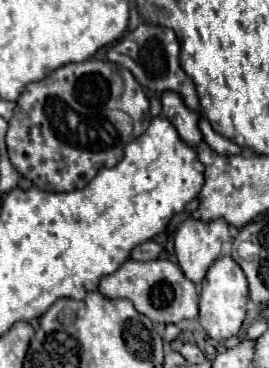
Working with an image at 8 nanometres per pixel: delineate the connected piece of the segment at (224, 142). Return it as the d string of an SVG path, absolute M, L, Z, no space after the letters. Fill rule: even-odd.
M206 118L200 120L200 130L202 130L204 140L208 142L208 146L212 150L216 150L218 154L244 154L244 148L240 148L236 142L232 142L230 138L214 132L212 126L210 126L210 122Z

